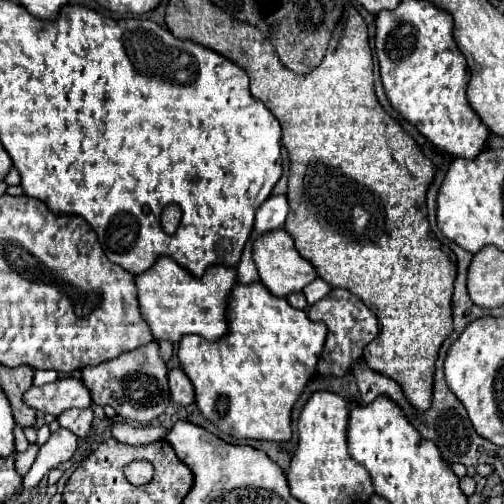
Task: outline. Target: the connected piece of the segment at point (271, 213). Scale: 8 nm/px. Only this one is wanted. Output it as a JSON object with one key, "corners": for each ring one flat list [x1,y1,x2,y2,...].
{"corners":[[283,194,281,196,271,196,257,210,257,216,255,216,255,232,257,234,267,234,267,232,273,232,273,230,283,228,285,218,287,218,287,212,289,212,287,198]]}

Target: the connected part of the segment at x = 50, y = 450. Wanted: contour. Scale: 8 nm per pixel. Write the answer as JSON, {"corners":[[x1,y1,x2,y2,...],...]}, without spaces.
{"corners":[[65,428,53,432,49,436,49,440,41,446,37,460,33,462,31,470,25,474,25,482,23,488,35,488,41,478,51,472,53,468,57,468,59,464,67,462,77,450,77,436]]}

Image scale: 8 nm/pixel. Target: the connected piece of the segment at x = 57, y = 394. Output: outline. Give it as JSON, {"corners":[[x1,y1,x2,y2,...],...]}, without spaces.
{"corners":[[71,376,57,378,55,382,45,386,31,386,25,392,23,400,27,406,53,416,59,416,63,410,69,410,69,408,83,410,93,404,91,392,85,388,85,384]]}

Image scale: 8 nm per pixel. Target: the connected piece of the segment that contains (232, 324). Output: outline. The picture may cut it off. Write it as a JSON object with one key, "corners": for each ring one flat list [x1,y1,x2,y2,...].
{"corners":[[251,282,233,286,227,302,227,326,227,334,217,341,196,335,185,335,179,340,177,358,181,370,193,382,195,404,209,422,233,438,273,442,289,440,291,410,309,378,315,374,315,364,325,344,325,324,309,320,305,310,293,308,285,298,275,298,261,282]]}

